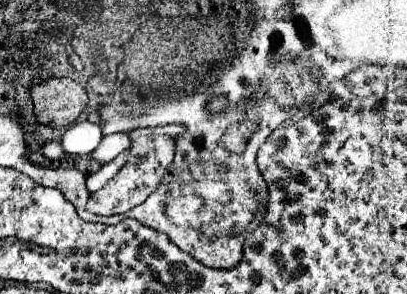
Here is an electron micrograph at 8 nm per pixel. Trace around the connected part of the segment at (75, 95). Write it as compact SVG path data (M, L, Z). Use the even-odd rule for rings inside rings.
M50 78L32 88L32 102L40 124L66 128L86 110L88 94L86 88L72 78Z

